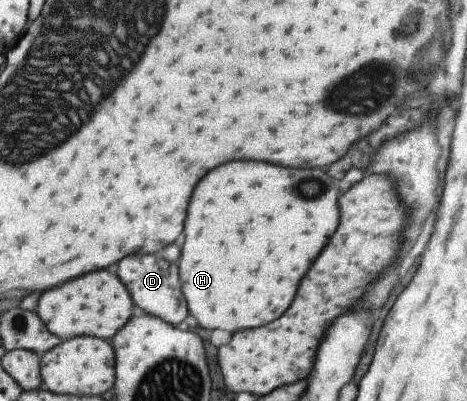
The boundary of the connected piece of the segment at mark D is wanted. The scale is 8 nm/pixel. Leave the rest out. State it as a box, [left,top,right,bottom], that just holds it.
[116,254,188,326]

